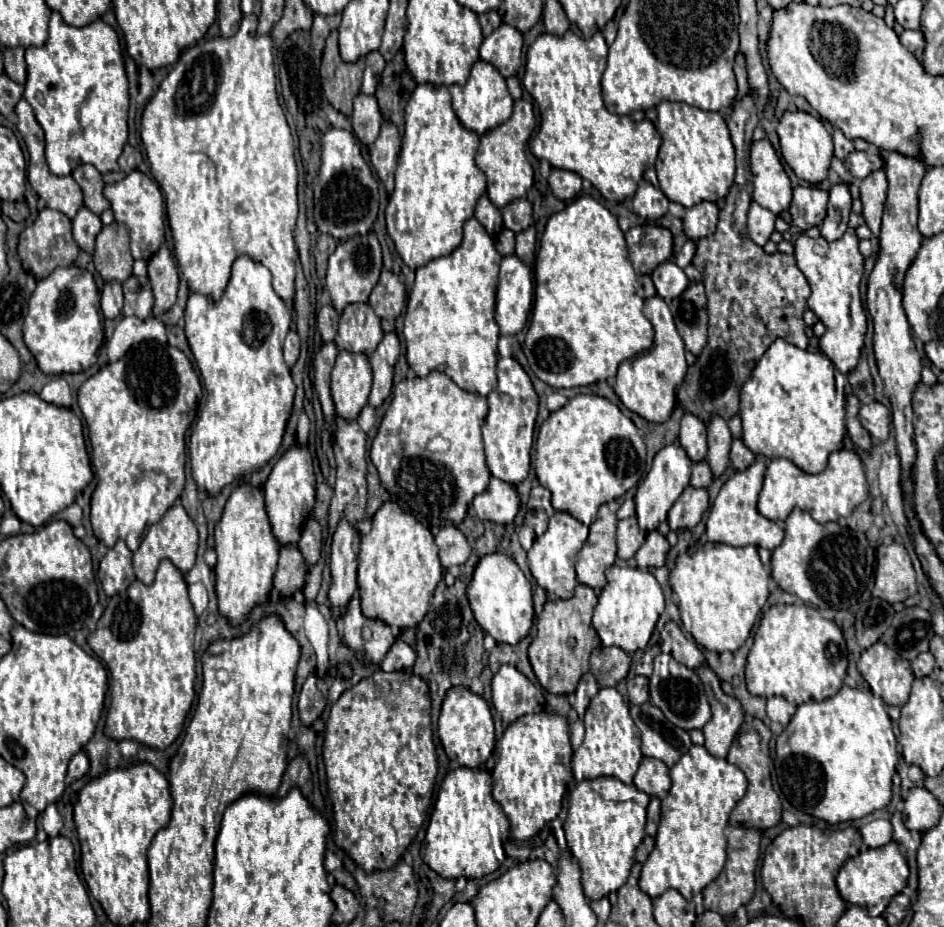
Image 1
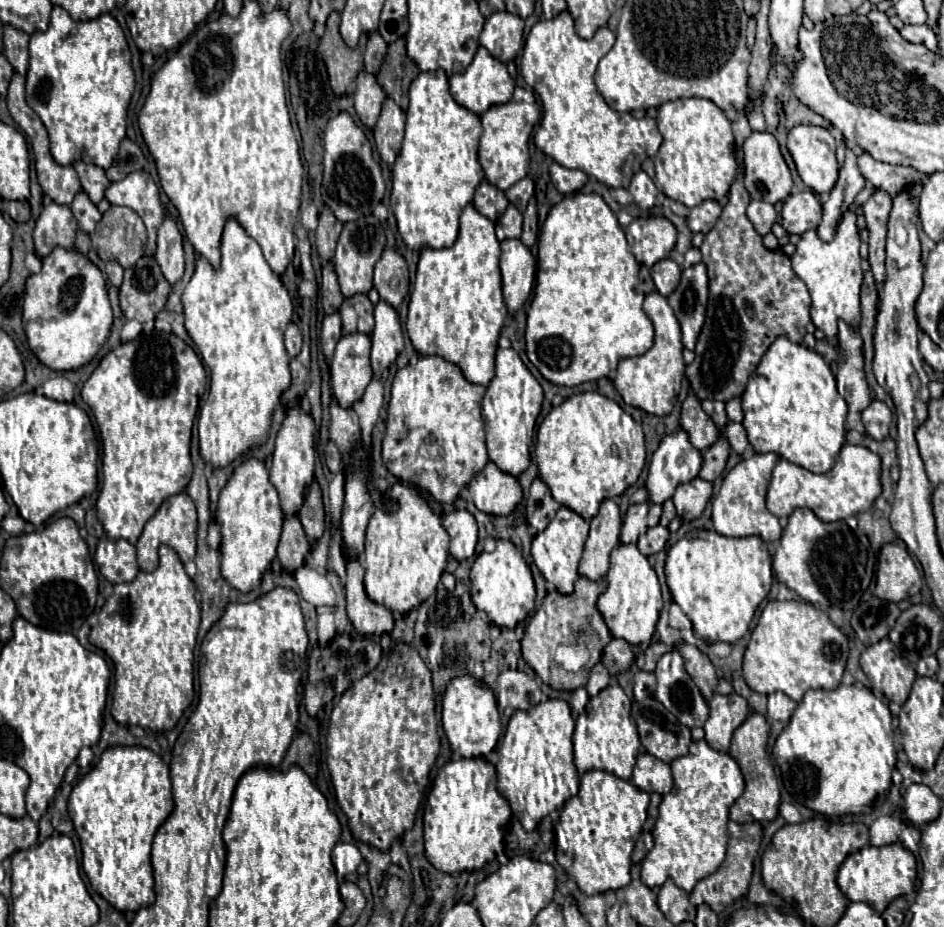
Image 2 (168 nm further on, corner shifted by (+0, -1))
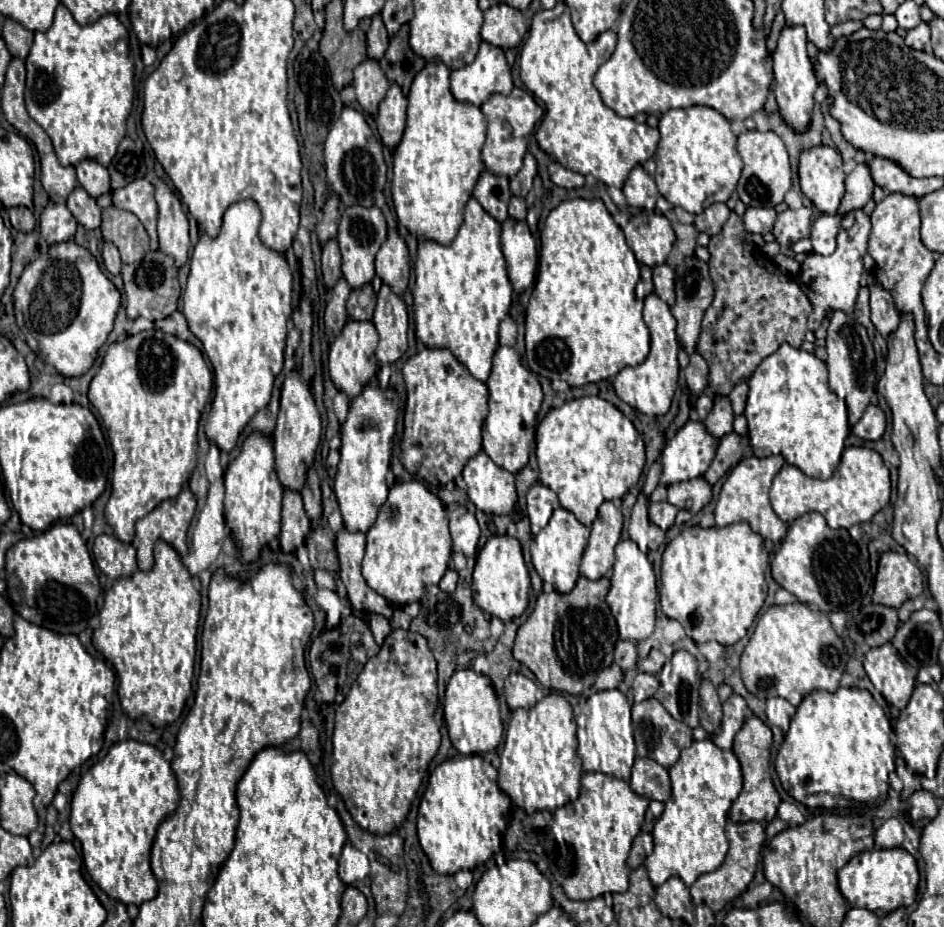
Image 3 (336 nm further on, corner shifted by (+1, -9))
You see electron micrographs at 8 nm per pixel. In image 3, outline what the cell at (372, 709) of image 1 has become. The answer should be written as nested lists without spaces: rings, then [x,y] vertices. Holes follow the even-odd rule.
[[[393,629],[385,637],[379,653],[365,663],[361,675],[335,713],[331,779],[353,819],[365,825],[365,829],[373,829],[373,833],[391,833],[399,829],[407,817],[411,801],[441,743],[439,725],[435,723],[437,705],[437,663],[427,639],[413,631]]]

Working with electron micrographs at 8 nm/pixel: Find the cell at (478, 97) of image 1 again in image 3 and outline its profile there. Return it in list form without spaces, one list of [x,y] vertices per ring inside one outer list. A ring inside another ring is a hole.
[[[487,41],[473,63],[451,71],[451,93],[457,101],[481,105],[489,95],[509,95],[513,89],[511,69],[505,59],[505,51]]]

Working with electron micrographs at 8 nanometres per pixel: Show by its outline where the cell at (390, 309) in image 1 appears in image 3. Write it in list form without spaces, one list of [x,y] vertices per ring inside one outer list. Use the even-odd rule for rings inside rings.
[[[391,231],[375,257],[375,271],[397,295],[407,289],[409,283],[409,249],[405,239]]]

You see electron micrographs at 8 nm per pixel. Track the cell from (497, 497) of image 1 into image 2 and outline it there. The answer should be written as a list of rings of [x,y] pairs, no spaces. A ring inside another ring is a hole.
[[[488,463],[478,477],[474,477],[468,485],[474,505],[496,517],[506,517],[514,511],[514,507],[522,501],[522,489],[516,477],[502,473],[494,463]]]

